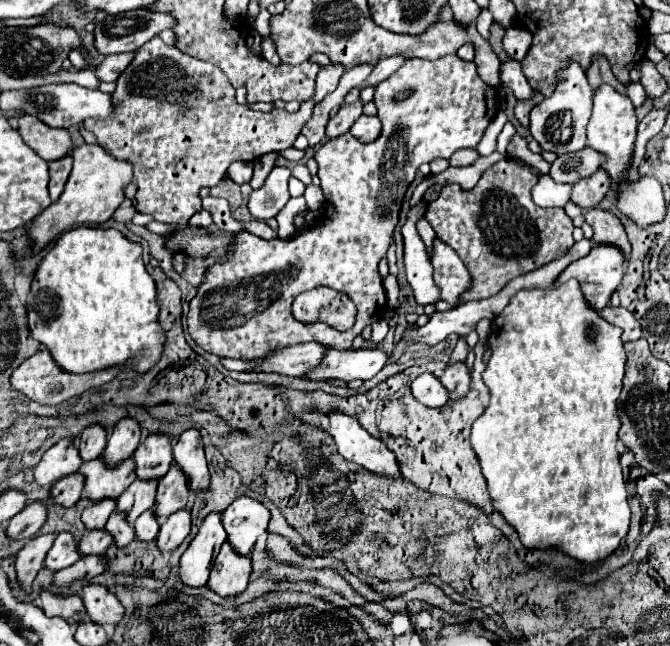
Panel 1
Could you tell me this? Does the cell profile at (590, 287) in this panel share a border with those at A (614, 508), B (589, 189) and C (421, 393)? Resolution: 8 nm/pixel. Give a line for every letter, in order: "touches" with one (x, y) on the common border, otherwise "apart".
A: touches (580, 291)
B: apart
C: apart

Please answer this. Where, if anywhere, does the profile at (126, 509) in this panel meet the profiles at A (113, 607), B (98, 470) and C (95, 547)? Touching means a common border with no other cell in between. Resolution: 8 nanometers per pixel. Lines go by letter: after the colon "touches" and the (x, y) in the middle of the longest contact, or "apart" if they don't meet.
A: apart
B: touches (126, 488)
C: apart

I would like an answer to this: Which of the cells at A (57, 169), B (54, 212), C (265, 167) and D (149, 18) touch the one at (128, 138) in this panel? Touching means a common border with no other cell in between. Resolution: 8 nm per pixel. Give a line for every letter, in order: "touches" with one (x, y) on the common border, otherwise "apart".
A: apart
B: touches (128, 163)
C: touches (266, 154)
D: touches (145, 43)

